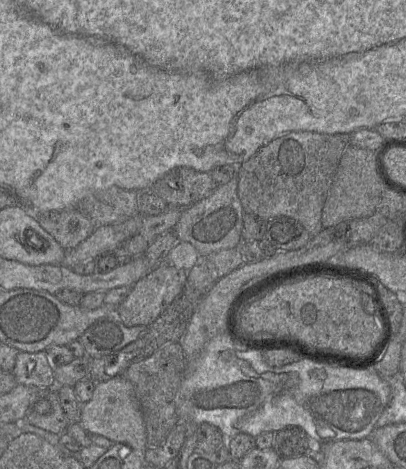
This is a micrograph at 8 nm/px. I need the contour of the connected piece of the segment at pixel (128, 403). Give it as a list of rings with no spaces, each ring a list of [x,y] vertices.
[[[122,374],[94,385],[92,398],[82,404],[78,424],[89,434],[101,435],[112,443],[129,446],[134,452],[146,450],[146,428],[132,383]]]

